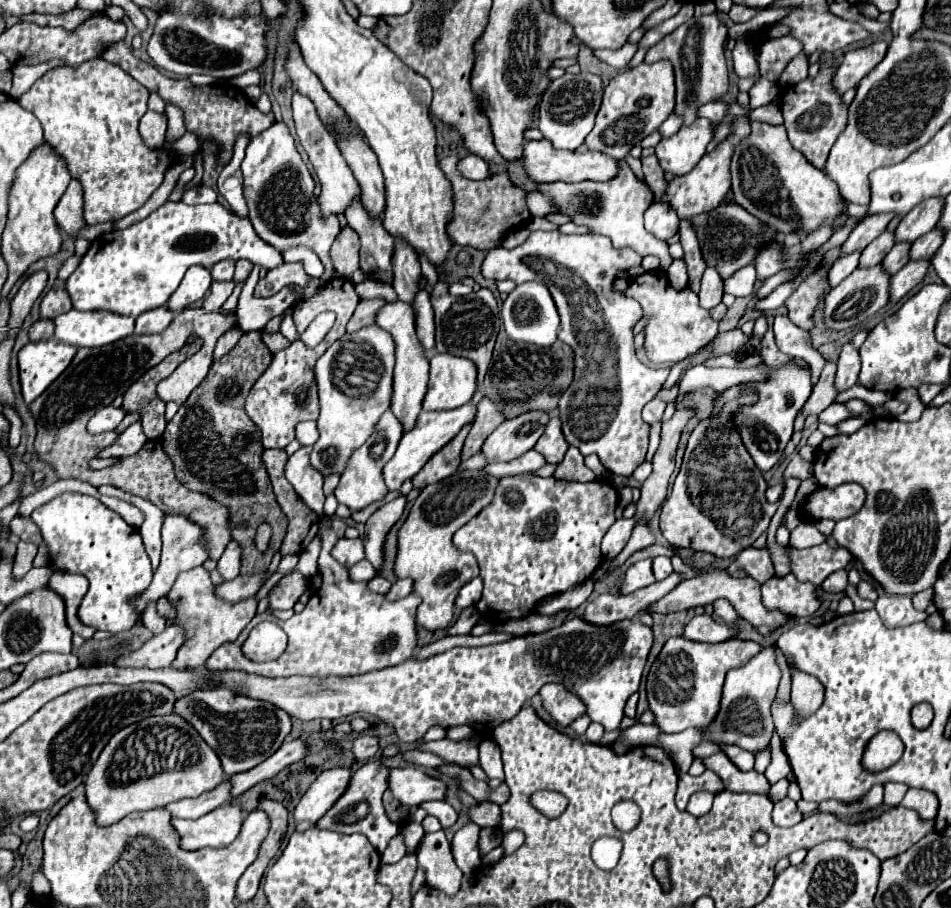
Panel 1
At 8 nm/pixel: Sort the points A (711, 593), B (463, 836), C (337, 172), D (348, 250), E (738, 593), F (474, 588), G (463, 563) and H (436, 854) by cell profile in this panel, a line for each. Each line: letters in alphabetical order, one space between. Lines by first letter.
A E
B
C
D
F
G
H

